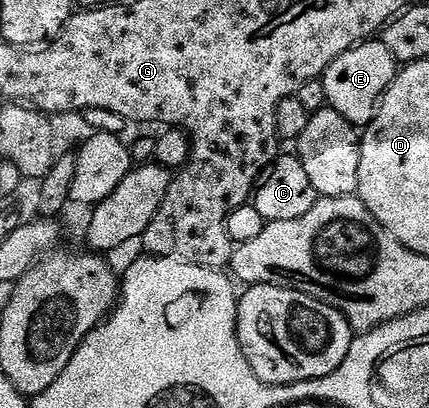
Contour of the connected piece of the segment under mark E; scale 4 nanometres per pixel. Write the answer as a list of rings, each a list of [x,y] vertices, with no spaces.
[[[367,38],[334,56],[321,73],[321,92],[326,103],[356,126],[366,126],[375,116],[379,101],[395,81],[397,61],[382,39]]]

